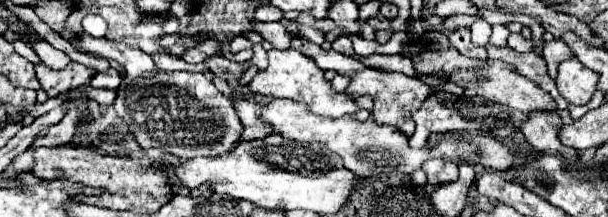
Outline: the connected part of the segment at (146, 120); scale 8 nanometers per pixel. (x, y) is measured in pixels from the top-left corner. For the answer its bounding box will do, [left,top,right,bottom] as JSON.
[79,32,243,158]

